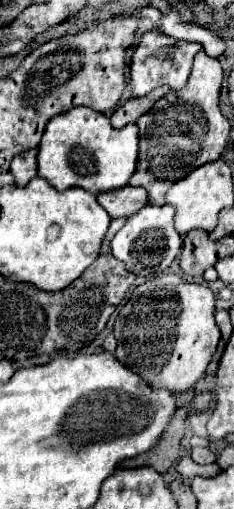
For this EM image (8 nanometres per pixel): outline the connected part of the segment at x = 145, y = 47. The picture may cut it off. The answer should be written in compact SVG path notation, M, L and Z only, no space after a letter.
M148 31L142 35L140 43L134 49L134 57L130 63L130 87L132 87L132 97L144 97L148 95L154 87L162 87L168 85L170 89L178 91L180 87L184 87L184 83L188 81L188 75L192 71L192 61L194 55L200 51L202 47L198 43L190 43L190 41L178 41L172 39L168 35L156 33L156 31Z

